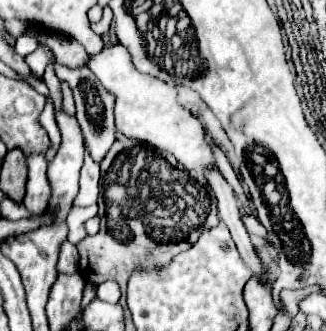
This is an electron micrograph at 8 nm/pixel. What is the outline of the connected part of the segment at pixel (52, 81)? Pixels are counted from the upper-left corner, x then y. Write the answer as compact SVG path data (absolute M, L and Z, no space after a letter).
M54 62L49 63L49 65L46 67L43 81L47 85L50 95L54 102L54 112L56 113L59 111L62 107L62 93L60 88L60 80L55 75L54 72Z

